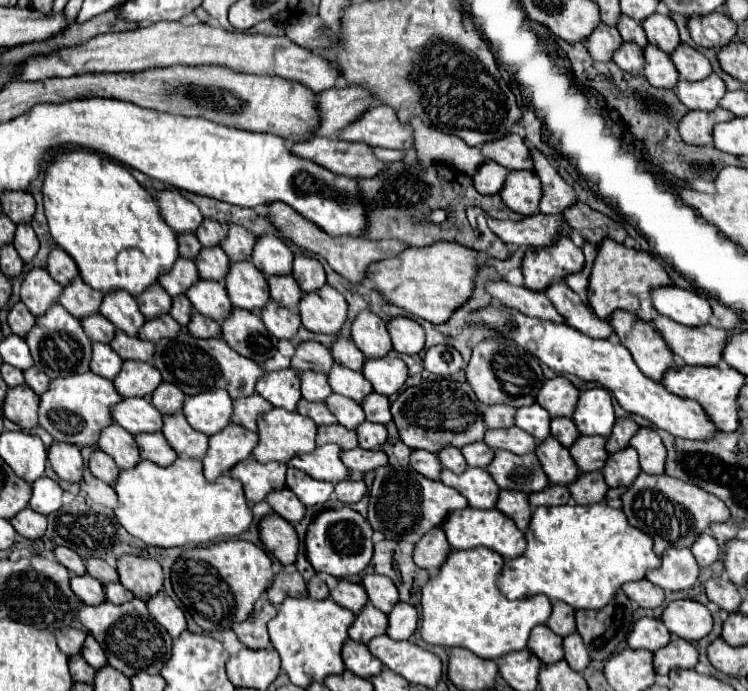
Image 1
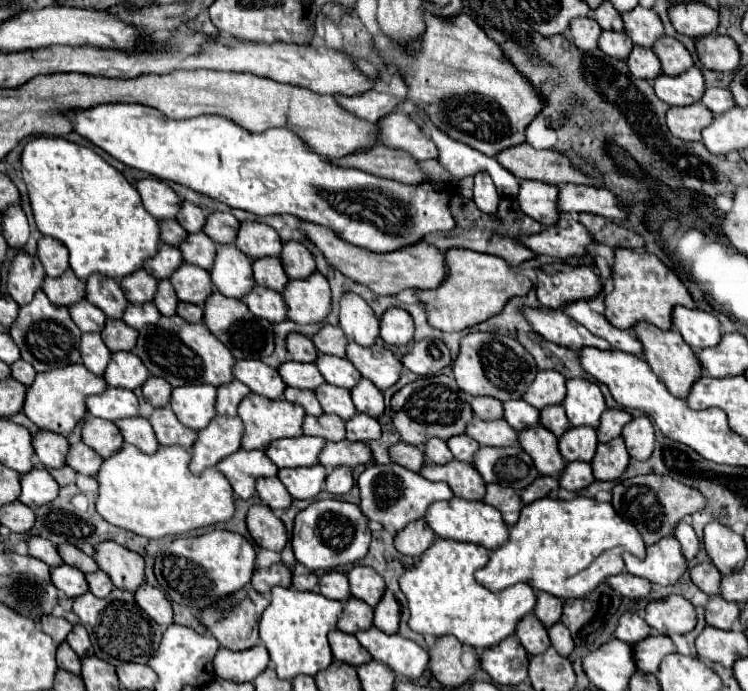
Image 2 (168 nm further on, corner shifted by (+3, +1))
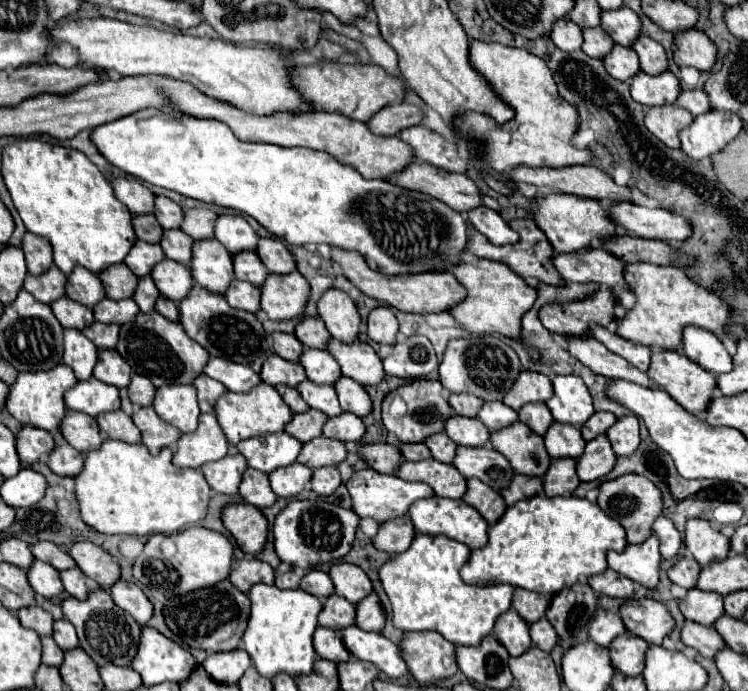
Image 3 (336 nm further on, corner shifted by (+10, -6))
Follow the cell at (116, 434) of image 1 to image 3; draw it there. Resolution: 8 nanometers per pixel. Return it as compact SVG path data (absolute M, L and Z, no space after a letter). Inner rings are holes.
M66 410L66 416L60 424L60 432L64 440L82 454L96 450L102 444L102 434L96 420L92 416L86 416L84 412L80 414Z

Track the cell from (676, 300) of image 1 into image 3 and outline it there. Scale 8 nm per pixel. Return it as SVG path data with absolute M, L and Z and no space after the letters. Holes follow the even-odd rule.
M688 326L684 330L684 354L694 360L698 366L702 366L708 372L724 374L732 368L732 356L726 352L720 340L708 330L692 328Z

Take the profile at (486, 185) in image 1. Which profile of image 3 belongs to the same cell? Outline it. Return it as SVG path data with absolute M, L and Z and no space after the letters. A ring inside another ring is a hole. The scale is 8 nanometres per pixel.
M486 206L470 210L468 220L492 244L502 246L502 244L516 244L518 242L518 234L508 226L508 222L504 222L498 212L494 212L494 210L486 208Z

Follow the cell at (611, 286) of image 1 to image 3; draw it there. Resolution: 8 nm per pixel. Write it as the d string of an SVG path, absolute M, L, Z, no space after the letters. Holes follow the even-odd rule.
M630 264L626 266L624 278L636 296L636 304L626 314L626 318L618 320L618 334L622 338L644 346L658 346L662 350L678 350L682 346L682 330L686 326L698 326L714 332L718 340L730 336L726 332L730 306L724 302L722 296L690 280L686 272L678 272L678 268L674 266Z

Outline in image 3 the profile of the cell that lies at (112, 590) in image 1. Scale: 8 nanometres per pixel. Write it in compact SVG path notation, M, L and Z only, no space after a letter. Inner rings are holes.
M74 566L74 568L68 568L66 572L60 572L60 580L64 584L64 590L78 598L78 600L86 600L88 596L88 578Z

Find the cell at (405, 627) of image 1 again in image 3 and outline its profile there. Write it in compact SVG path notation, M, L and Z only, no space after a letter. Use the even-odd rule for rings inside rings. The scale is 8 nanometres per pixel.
M372 592L370 596L366 596L366 600L360 600L356 606L356 618L354 618L356 626L368 632L380 632L384 628L384 610L380 606L378 596Z

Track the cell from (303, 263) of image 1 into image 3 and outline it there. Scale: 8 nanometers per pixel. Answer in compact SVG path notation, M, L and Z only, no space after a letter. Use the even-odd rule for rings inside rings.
M260 238L256 254L262 258L262 264L272 274L286 274L286 272L296 270L294 256L288 252L288 248L282 244L282 240Z

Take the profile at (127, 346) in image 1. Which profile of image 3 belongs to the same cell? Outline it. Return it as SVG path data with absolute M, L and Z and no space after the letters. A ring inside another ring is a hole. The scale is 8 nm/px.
M94 322L90 324L90 328L82 330L82 334L90 338L98 348L116 348L118 332L120 332L118 324L102 324L102 322Z

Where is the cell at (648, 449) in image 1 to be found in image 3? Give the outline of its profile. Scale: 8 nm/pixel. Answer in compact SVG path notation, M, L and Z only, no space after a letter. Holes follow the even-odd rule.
M634 414L618 418L616 424L612 424L606 430L606 436L608 436L616 456L630 456L638 448L638 444L640 444L638 418Z

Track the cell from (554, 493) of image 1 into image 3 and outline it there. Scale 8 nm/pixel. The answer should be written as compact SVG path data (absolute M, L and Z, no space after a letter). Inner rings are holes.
M516 474L514 480L510 482L510 486L504 488L500 494L502 494L504 502L506 502L508 506L512 506L512 504L516 504L518 500L526 500L526 498L530 498L530 496L542 494L542 478Z

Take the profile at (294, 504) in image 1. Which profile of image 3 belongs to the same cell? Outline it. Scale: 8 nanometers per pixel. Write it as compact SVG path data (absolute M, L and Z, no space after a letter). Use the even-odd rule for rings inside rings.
M248 468L244 472L244 478L240 482L240 496L244 498L244 502L248 502L256 508L266 508L276 502L276 496L270 488L268 476L254 468Z

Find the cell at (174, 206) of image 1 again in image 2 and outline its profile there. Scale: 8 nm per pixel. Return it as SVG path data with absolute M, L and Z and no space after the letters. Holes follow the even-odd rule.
M141 179L135 183L137 191L141 193L141 199L143 199L143 205L145 209L157 219L157 221L163 221L163 219L175 219L177 217L177 211L181 211L181 205L183 201L179 199L179 195L169 187L165 185L161 179Z

